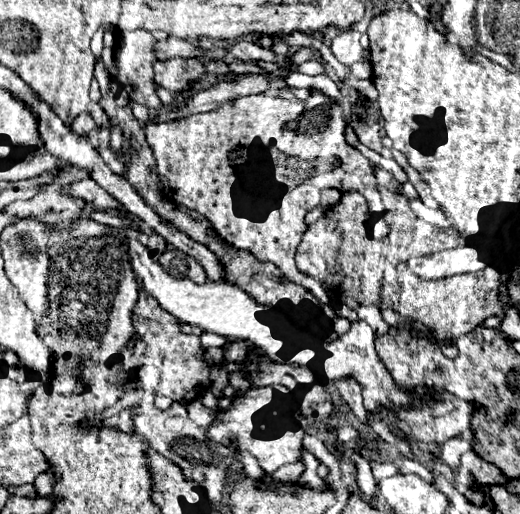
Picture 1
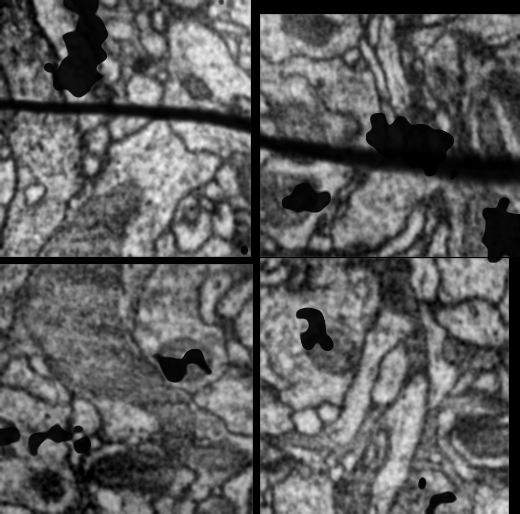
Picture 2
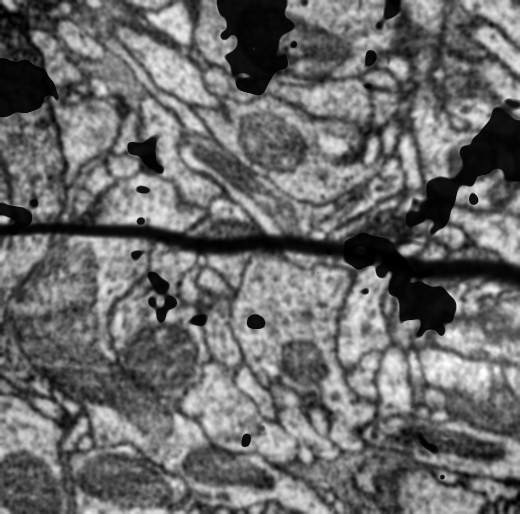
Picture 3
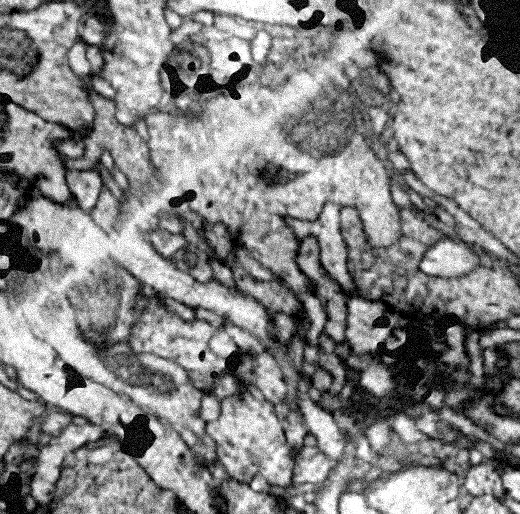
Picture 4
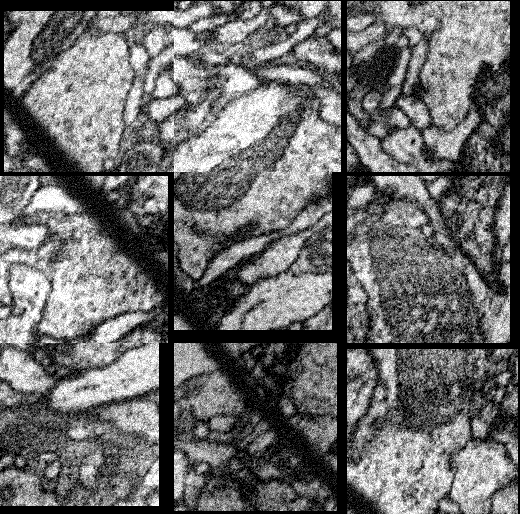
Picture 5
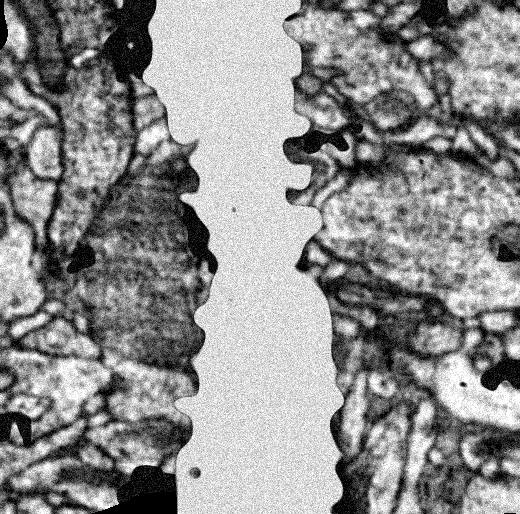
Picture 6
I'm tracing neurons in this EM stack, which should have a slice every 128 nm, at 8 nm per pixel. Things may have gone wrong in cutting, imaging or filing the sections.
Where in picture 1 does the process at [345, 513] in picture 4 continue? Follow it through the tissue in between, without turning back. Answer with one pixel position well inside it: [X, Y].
[368, 482]

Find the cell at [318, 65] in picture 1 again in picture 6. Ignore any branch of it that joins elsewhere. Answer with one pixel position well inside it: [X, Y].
[425, 48]

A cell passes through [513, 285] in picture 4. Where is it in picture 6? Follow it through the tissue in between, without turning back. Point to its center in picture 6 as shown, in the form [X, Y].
[434, 225]

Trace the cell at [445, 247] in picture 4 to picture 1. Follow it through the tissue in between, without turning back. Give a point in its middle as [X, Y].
[468, 259]

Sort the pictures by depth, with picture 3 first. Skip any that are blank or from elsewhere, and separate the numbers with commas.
3, 2, 6, 5, 1, 4

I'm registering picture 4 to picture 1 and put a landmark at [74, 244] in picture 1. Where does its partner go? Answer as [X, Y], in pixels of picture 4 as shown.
[72, 256]

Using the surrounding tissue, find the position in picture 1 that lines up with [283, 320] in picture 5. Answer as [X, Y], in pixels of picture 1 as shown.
[207, 324]

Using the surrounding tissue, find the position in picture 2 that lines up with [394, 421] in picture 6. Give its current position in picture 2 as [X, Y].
[392, 422]

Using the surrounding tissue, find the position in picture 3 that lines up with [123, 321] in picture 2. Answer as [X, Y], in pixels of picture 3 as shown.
[103, 324]

